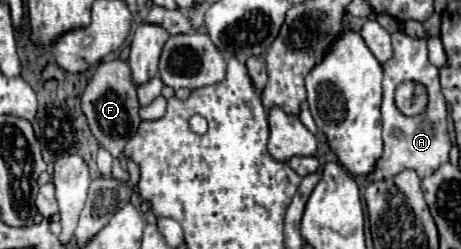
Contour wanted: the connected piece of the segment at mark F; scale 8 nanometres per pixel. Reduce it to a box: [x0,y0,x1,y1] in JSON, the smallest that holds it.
[81,59,141,157]

